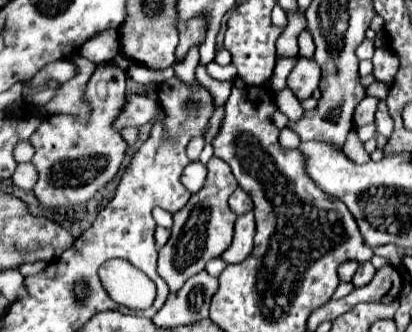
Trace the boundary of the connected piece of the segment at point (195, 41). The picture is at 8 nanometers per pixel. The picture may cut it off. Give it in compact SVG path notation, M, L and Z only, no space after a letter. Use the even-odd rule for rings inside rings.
M196 17L188 23L178 23L180 43L176 47L176 59L182 59L192 45L200 45L204 39L204 31L206 31L206 23L200 17Z

